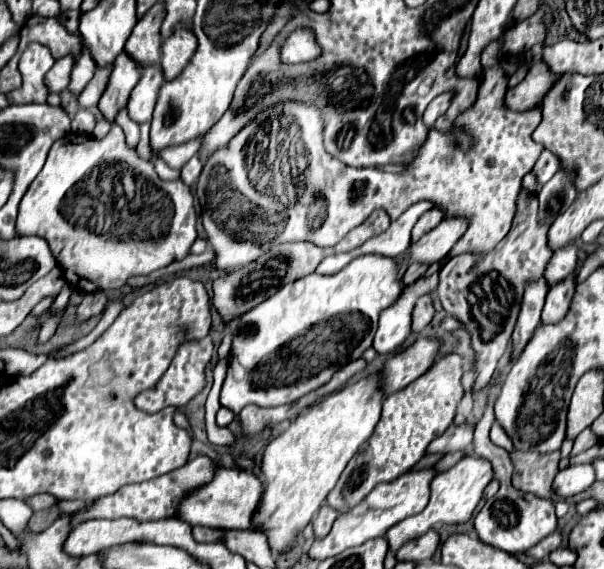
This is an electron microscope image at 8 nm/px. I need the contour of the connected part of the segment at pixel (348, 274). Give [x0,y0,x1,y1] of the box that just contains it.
[220,254,402,414]

